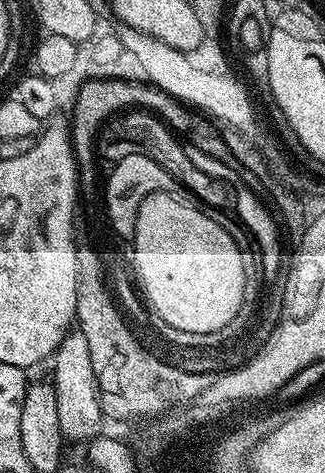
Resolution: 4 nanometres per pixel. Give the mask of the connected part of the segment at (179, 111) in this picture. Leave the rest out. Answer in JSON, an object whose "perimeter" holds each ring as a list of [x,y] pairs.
{"perimeter":[[[94,76],[89,79],[98,90],[90,90],[90,94],[73,95],[74,101],[74,126],[72,125],[72,145],[74,147],[74,160],[83,183],[90,182],[94,178],[94,150],[96,151],[96,139],[104,123],[121,114],[123,111],[131,111],[135,108],[149,111],[159,118],[170,130],[185,140],[189,145],[200,148],[212,160],[220,160],[220,164],[228,164],[228,168],[239,169],[236,156],[232,156],[232,148],[224,144],[224,136],[221,129],[207,115],[197,111],[192,106],[187,106],[179,98],[173,98],[168,92],[164,92],[158,86],[152,86],[145,80],[129,82],[126,78],[105,78]]]}

